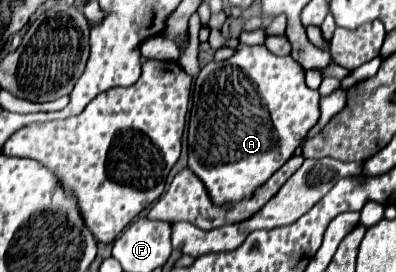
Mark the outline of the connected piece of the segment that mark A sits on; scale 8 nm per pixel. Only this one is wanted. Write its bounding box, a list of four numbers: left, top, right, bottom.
[188,46,320,206]

